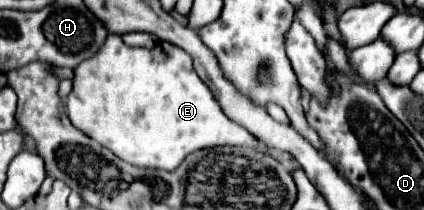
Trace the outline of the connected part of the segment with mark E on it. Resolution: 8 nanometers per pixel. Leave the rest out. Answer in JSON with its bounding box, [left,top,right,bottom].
[67,35,259,171]

